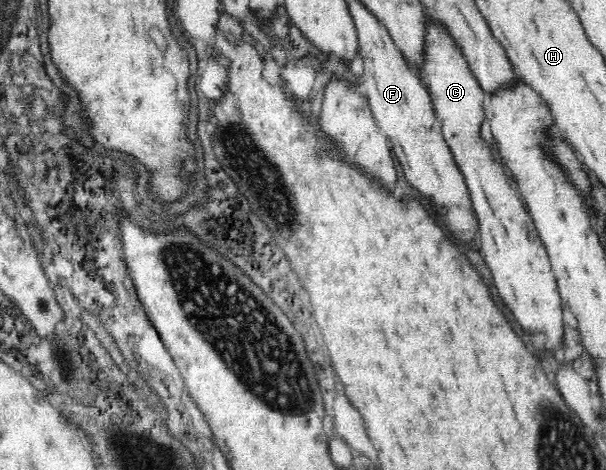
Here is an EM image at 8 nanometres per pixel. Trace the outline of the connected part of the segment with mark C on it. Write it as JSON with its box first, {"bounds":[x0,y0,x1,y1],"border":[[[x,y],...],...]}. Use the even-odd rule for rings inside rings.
{"bounds":[418,18,564,350],"border":[[[431,18],[427,22],[426,59],[423,60],[422,75],[418,77],[428,95],[431,96],[431,103],[436,116],[443,121],[441,131],[451,147],[461,175],[465,178],[473,211],[476,213],[479,222],[479,252],[488,268],[492,270],[494,284],[502,302],[514,314],[514,318],[518,320],[518,324],[524,330],[528,330],[530,334],[536,332],[536,330],[544,330],[548,334],[546,348],[556,350],[558,346],[562,346],[562,332],[564,332],[562,330],[564,316],[562,308],[564,302],[562,302],[559,293],[555,274],[551,269],[547,250],[539,237],[532,217],[526,209],[526,202],[521,198],[516,187],[512,186],[512,183],[508,183],[508,180],[510,180],[508,170],[503,163],[494,159],[492,147],[490,147],[488,140],[484,139],[483,133],[486,123],[485,91],[481,90],[480,83],[476,82],[476,77],[472,75],[472,71],[468,70],[468,63],[465,62],[464,55],[460,54],[460,47],[456,47],[456,43],[449,38],[448,31],[444,31],[444,27]]]}

